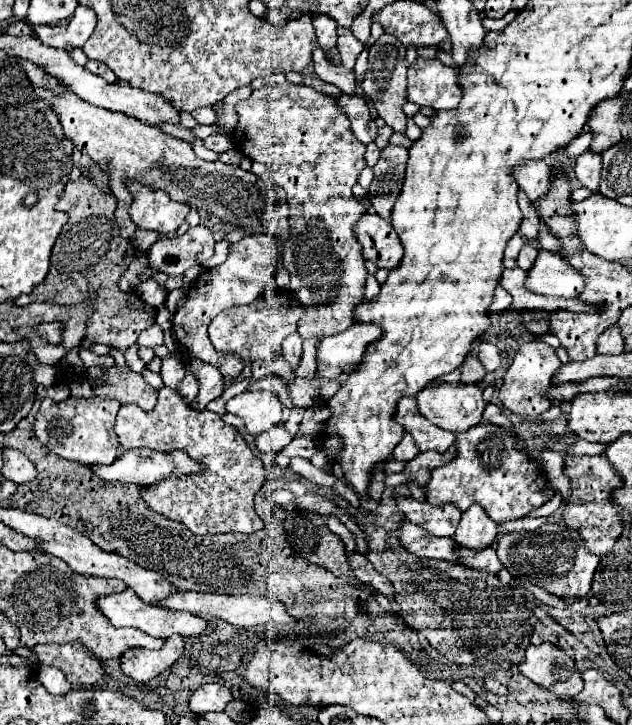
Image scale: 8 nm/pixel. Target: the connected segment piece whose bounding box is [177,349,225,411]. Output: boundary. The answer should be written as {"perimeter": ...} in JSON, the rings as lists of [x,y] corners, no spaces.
{"perimeter":[[[179,349],[177,353],[179,361],[183,363],[185,371],[189,371],[197,381],[199,381],[199,395],[197,395],[197,411],[203,411],[205,405],[213,399],[217,399],[223,389],[225,389],[225,379],[223,375],[219,373],[219,369],[215,369],[213,365],[209,363],[203,363],[203,361],[197,361],[195,357],[187,355],[185,351]]]}

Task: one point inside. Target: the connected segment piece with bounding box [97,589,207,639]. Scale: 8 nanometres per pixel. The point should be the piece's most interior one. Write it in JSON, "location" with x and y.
{"location":[126,609]}

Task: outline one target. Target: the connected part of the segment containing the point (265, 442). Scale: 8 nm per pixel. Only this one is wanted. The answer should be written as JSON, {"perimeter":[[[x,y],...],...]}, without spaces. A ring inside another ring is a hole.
{"perimeter":[[[277,425],[257,437],[257,449],[265,455],[277,455],[285,445],[291,443],[291,439],[293,439],[293,435],[289,435],[285,431],[285,427]]]}

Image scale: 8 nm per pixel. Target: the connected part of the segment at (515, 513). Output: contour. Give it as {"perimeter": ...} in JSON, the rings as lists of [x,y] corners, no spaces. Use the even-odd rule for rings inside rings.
{"perimeter":[[[479,423],[471,431],[463,431],[455,439],[455,457],[431,471],[425,487],[427,501],[433,505],[453,503],[465,511],[471,503],[479,503],[495,523],[505,523],[527,515],[531,509],[549,501],[555,491],[545,481],[541,465],[537,465],[525,449],[515,447],[517,437],[493,423]]]}

